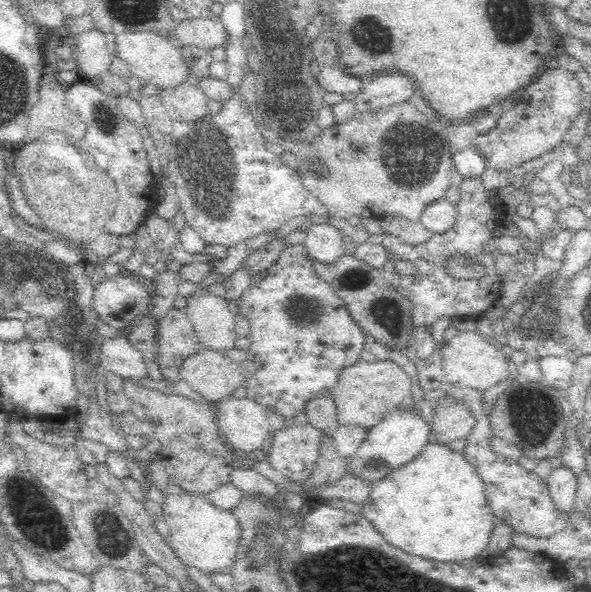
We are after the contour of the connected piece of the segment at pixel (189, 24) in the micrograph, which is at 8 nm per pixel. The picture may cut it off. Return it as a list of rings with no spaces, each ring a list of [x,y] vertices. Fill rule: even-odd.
[[[195,18],[181,22],[177,28],[177,40],[185,46],[197,46],[197,48],[217,48],[227,42],[227,32],[221,20],[219,24],[215,20],[203,20]]]

